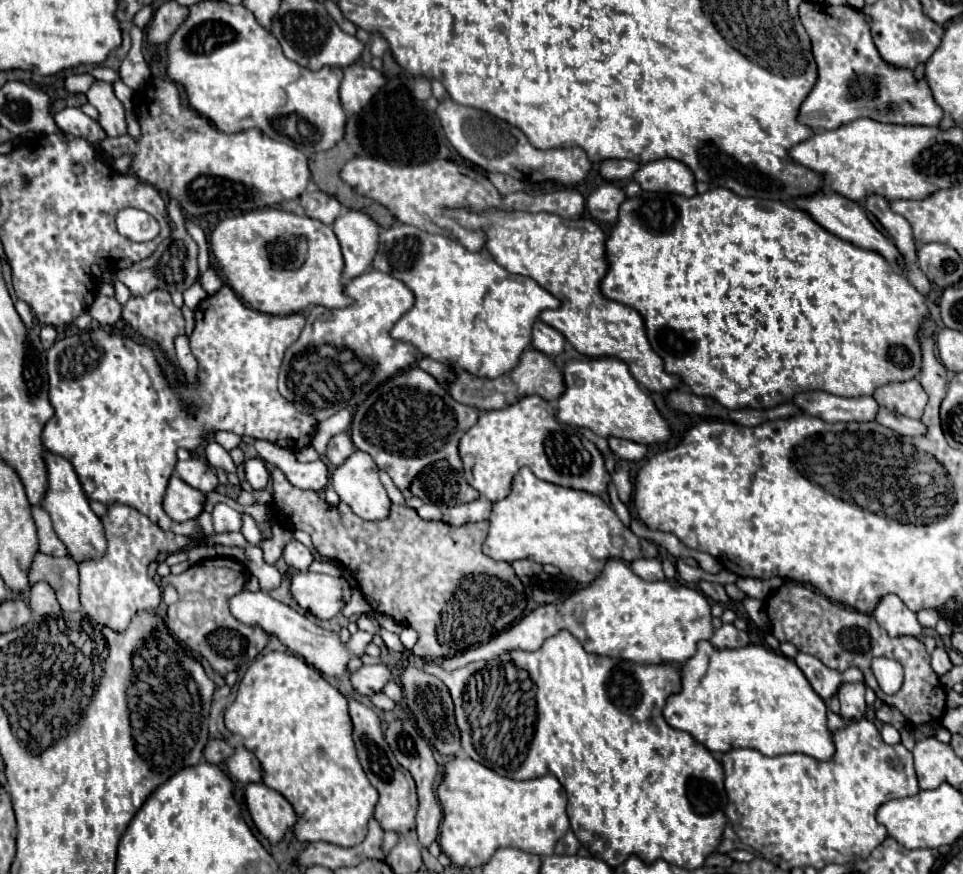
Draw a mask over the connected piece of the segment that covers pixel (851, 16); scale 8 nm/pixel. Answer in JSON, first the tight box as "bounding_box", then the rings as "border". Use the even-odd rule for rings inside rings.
{"bounding_box":[798,1,942,131],"border":[[[802,1],[798,15],[810,37],[812,55],[818,65],[818,81],[798,111],[798,121],[802,125],[814,131],[824,131],[836,129],[860,117],[870,117],[880,123],[938,127],[942,109],[934,105],[926,81],[918,81],[908,69],[896,69],[882,61],[870,37],[868,19],[860,11],[848,5],[834,7],[832,17],[826,3]],[[886,103],[898,103],[898,111],[880,115],[878,109],[882,109]]]}

